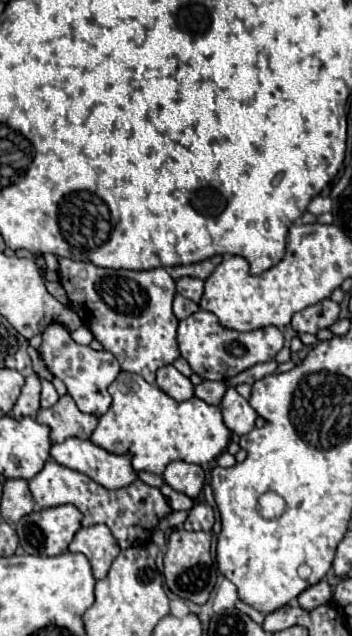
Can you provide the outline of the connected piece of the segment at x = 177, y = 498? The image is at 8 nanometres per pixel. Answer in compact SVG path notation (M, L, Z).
M167 483L161 487L161 493L165 495L165 499L173 507L173 511L189 511L193 507L193 499L191 497L187 497L185 493L179 493L179 491L171 489Z

